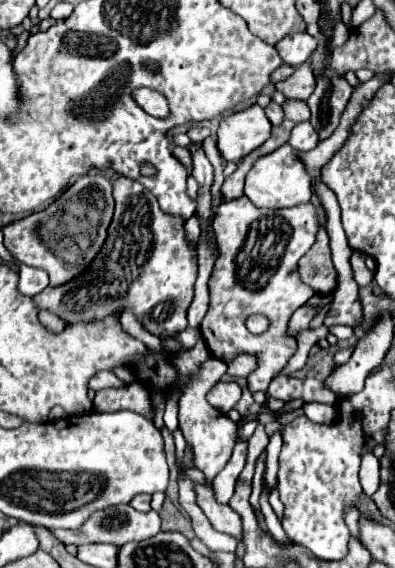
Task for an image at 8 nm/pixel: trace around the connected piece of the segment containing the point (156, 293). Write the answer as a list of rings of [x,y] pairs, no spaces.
[[[116,178],[112,182],[112,196],[116,202],[112,222],[108,226],[108,238],[94,258],[94,264],[88,266],[78,278],[72,278],[66,284],[66,304],[36,304],[38,310],[50,310],[60,316],[66,326],[74,322],[96,322],[98,318],[106,318],[110,314],[122,314],[124,310],[132,310],[138,322],[158,338],[170,338],[186,328],[186,310],[194,296],[194,280],[196,280],[196,252],[186,246],[184,240],[185,220],[178,216],[170,216],[162,212],[158,200],[140,184],[130,178]]]

